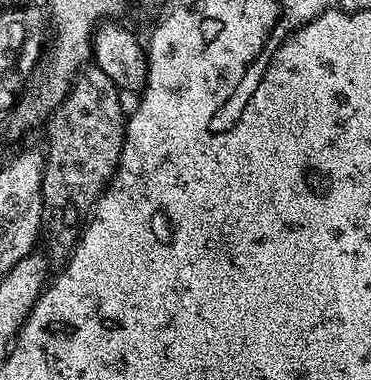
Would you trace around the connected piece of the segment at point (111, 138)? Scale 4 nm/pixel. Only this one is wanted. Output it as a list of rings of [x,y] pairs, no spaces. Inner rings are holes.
[[[92,63],[76,74],[68,97],[46,121],[47,156],[60,157],[56,181],[60,185],[68,185],[68,193],[76,205],[95,202],[116,173],[126,124],[126,109],[124,113],[120,97],[121,90],[117,89],[110,75]]]

